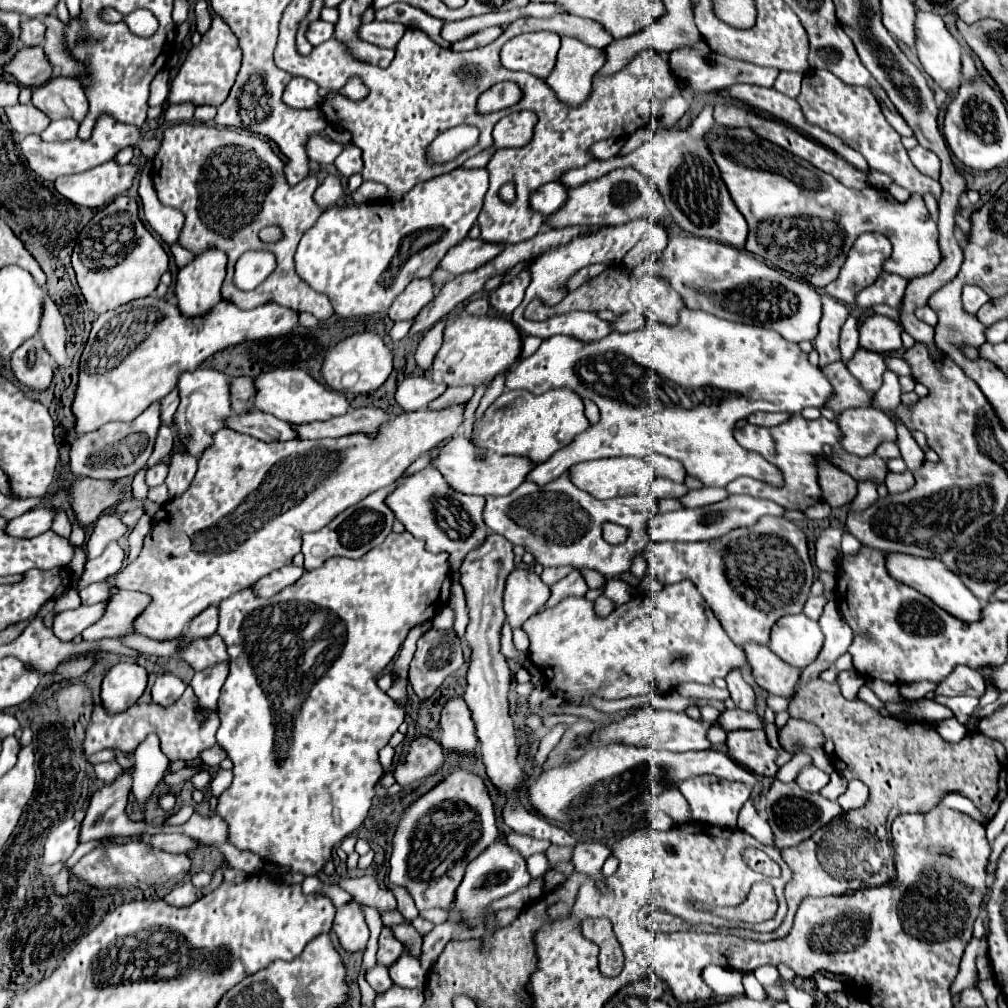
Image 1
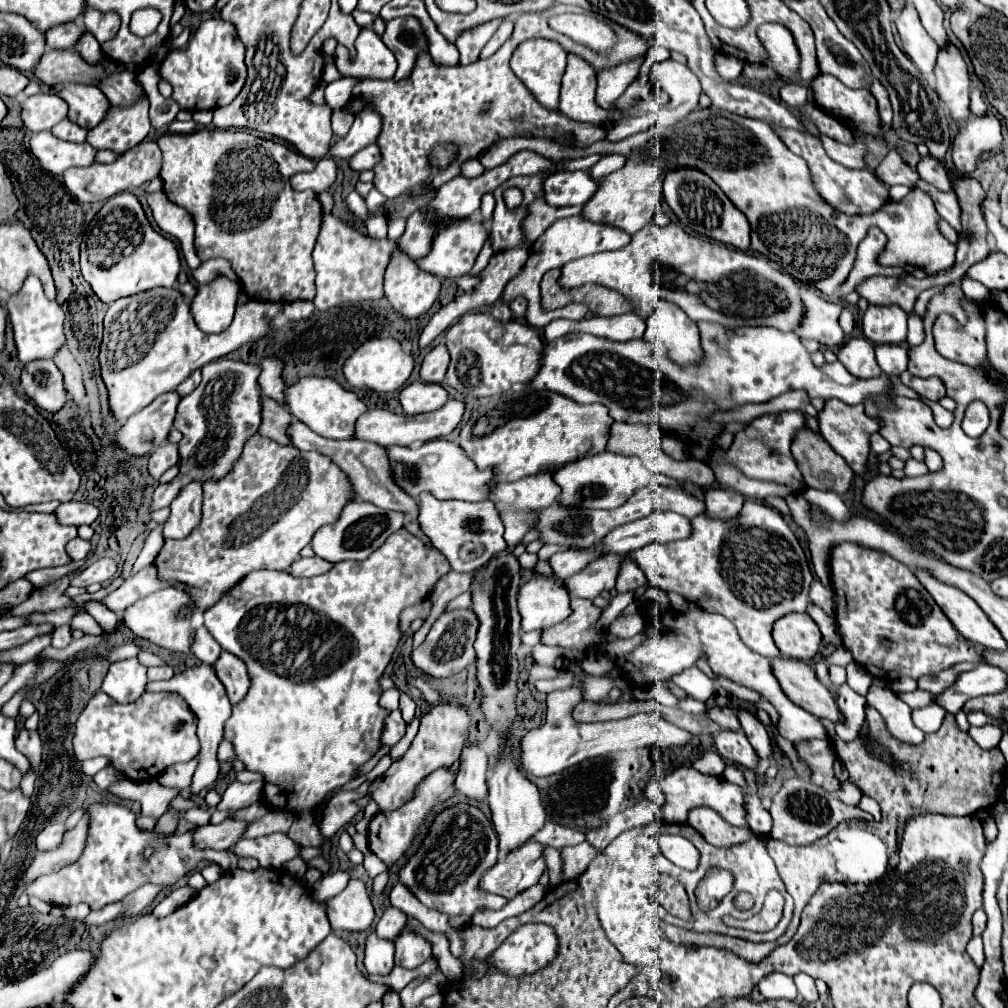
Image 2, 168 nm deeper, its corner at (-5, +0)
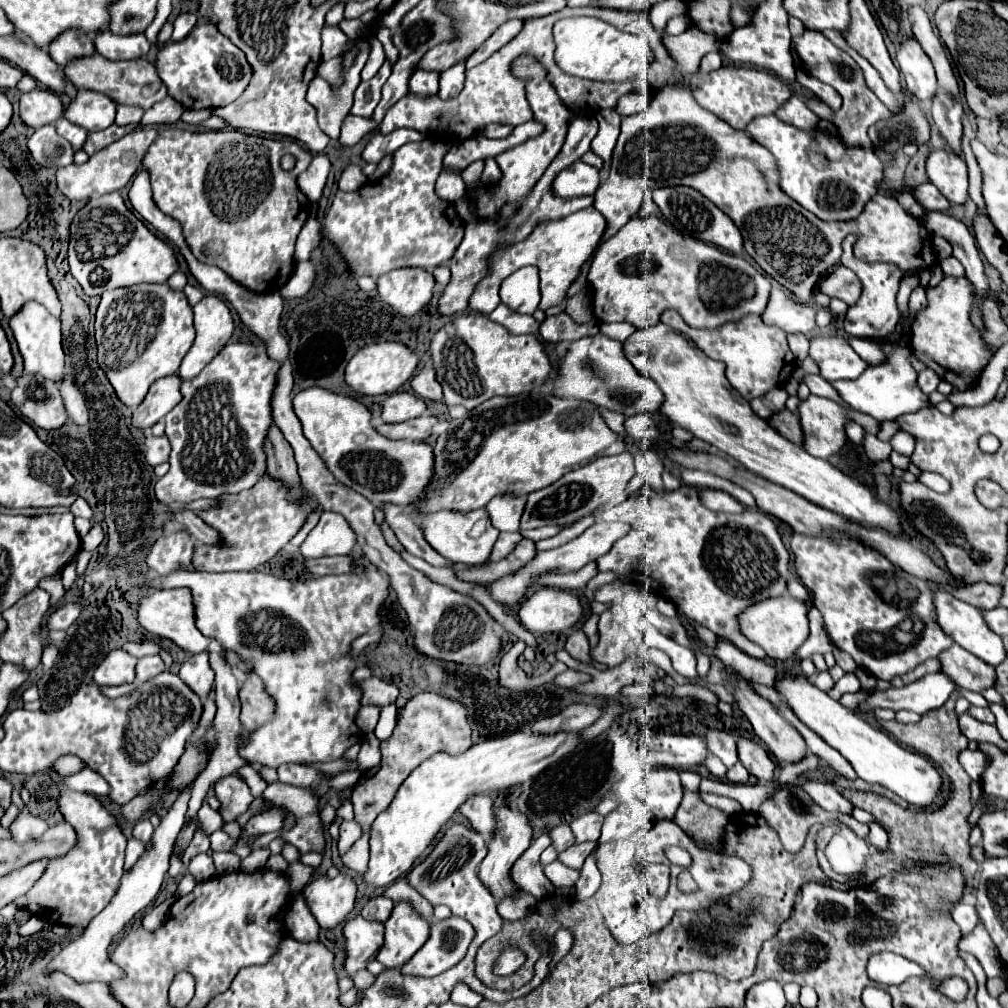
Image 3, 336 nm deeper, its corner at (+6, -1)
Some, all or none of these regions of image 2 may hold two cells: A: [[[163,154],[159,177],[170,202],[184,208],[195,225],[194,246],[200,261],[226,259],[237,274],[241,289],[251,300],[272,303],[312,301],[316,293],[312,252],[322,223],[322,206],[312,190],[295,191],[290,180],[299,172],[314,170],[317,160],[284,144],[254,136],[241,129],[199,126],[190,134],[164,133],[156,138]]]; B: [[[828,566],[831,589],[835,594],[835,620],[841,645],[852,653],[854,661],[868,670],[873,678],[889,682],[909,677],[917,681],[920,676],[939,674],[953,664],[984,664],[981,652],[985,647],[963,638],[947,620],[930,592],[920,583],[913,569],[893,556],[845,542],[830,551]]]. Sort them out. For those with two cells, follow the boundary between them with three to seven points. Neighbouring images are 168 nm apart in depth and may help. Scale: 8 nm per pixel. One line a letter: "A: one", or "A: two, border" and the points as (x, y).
A: one
B: one

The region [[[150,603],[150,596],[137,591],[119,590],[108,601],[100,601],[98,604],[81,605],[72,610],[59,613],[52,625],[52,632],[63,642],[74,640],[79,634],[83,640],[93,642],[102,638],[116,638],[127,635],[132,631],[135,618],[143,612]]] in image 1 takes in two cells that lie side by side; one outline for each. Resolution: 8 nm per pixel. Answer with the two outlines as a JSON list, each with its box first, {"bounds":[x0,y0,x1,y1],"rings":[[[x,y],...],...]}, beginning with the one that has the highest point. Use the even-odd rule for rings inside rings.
[{"bounds":[81,590,150,642],"rings":[[[119,590],[106,601],[103,617],[81,632],[83,640],[93,642],[129,634],[135,618],[138,618],[149,603],[150,596],[141,592]]]},{"bounds":[52,601,106,642],"rings":[[[100,601],[98,604],[81,605],[72,610],[65,610],[55,617],[52,632],[63,642],[72,641],[96,620],[100,620],[105,609],[106,601]]]}]

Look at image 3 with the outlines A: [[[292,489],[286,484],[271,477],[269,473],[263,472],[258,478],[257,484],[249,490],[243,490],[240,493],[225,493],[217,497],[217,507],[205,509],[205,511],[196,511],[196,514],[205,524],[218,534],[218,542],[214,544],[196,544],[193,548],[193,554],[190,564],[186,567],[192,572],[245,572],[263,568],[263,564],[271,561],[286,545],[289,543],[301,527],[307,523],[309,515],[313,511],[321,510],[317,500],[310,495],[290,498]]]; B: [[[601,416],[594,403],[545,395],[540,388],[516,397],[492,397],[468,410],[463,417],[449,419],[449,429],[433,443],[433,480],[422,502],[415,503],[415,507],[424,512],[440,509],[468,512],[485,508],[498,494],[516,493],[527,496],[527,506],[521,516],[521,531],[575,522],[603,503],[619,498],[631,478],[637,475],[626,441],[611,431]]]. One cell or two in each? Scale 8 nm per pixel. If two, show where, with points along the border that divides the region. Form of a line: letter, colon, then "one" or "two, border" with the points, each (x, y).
A: one
B: two, border (627, 451), (594, 458), (569, 470), (558, 480), (532, 490), (527, 496)

